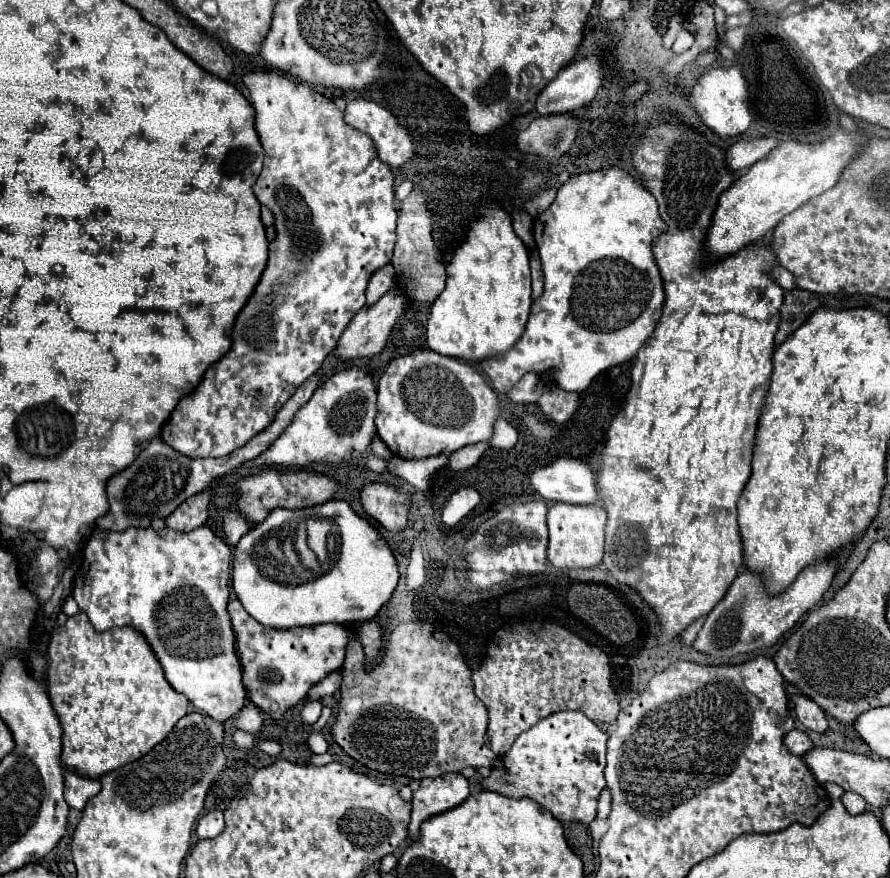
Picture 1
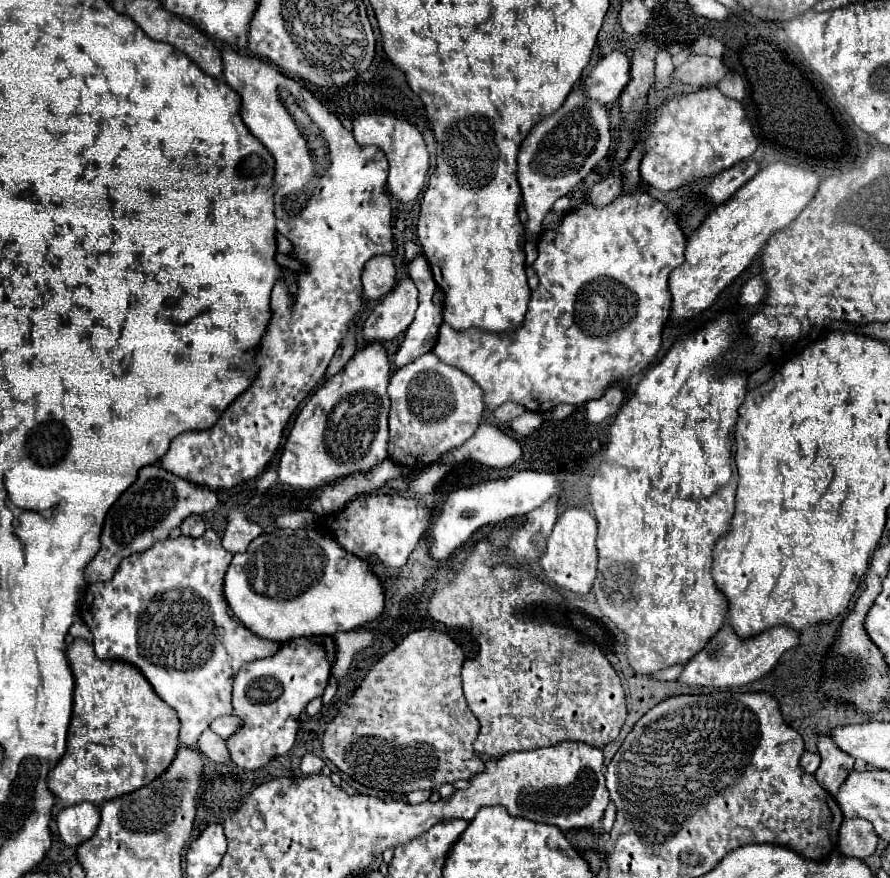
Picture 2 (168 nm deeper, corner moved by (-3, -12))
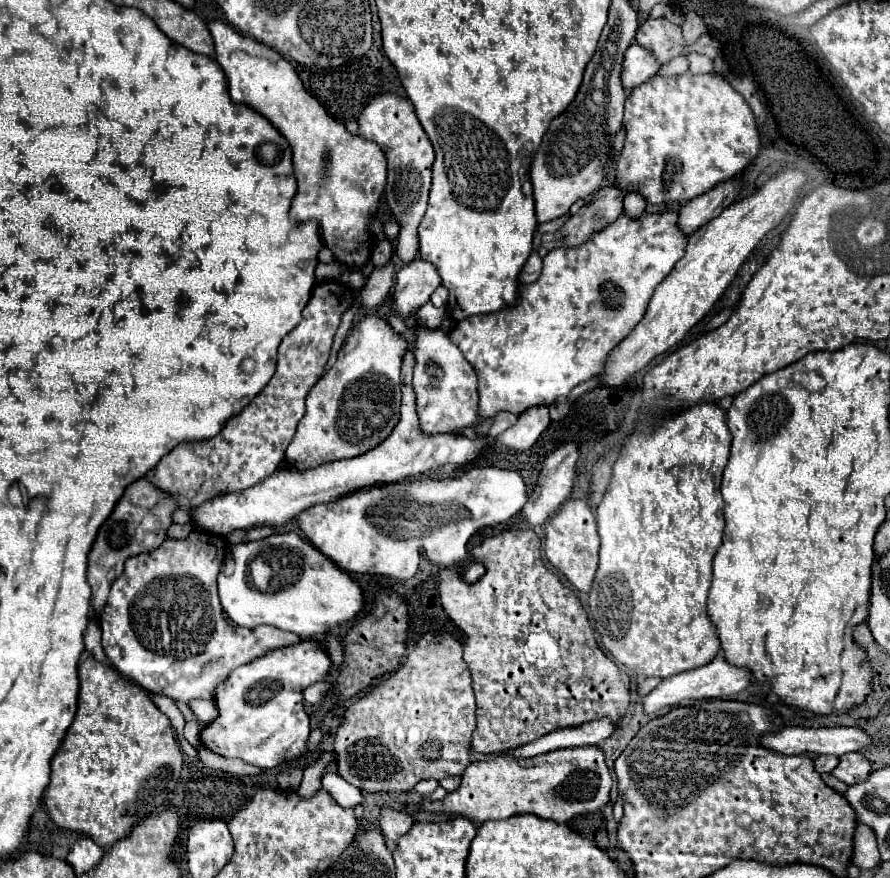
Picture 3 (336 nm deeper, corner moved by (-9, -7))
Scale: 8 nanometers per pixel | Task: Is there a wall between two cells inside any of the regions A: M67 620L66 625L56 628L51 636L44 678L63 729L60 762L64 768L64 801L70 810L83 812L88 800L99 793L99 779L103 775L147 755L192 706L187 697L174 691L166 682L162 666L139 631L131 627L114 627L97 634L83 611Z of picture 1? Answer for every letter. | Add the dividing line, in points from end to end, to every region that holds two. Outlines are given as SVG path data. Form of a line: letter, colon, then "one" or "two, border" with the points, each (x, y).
A: two, border (64, 769), (69, 769), (79, 775), (98, 780)

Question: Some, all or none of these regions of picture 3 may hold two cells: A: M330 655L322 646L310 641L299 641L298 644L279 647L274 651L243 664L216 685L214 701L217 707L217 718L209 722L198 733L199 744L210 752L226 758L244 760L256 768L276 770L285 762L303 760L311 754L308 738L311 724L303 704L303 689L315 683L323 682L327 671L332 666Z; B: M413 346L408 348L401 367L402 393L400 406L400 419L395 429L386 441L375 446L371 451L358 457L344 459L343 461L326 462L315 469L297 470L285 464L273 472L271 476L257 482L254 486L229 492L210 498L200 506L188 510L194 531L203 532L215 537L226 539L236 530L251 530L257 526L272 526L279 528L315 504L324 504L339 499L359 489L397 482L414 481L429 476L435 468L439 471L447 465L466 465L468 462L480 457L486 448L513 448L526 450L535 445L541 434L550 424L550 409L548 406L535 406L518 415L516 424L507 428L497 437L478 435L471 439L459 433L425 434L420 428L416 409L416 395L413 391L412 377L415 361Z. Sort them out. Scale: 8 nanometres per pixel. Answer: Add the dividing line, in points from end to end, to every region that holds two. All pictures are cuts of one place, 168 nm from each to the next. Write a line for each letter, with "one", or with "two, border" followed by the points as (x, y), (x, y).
A: one
B: one

